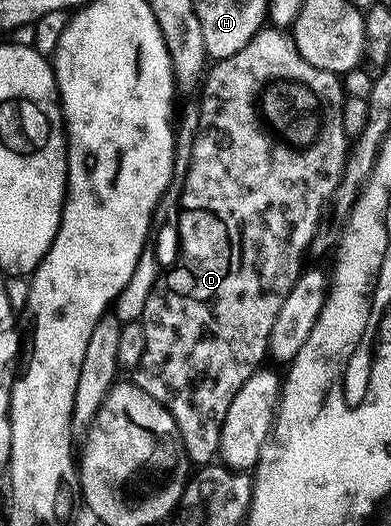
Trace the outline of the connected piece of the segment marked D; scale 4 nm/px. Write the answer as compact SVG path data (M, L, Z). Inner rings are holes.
M264 26L244 46L244 50L236 50L232 58L224 58L209 65L201 85L202 105L198 108L199 132L194 136L194 145L190 148L190 165L186 168L186 177L182 180L182 193L178 196L178 204L182 209L178 212L178 244L182 253L178 256L178 265L171 272L163 271L155 282L152 294L148 294L148 302L144 302L144 314L141 324L144 326L144 358L138 363L132 380L142 387L157 402L167 408L168 414L176 422L176 430L182 439L183 450L191 465L205 466L215 463L220 446L221 426L228 406L235 398L237 391L252 374L263 367L262 359L267 359L270 350L272 325L276 322L276 314L280 314L280 306L284 306L284 298L295 291L298 275L302 272L302 255L307 255L312 238L316 234L318 221L334 192L344 171L348 166L346 160L346 138L348 131L342 121L342 103L344 91L339 73L317 69L300 56L293 35L289 31L281 32L278 28ZM198 224L230 224L230 228L200 228Z

